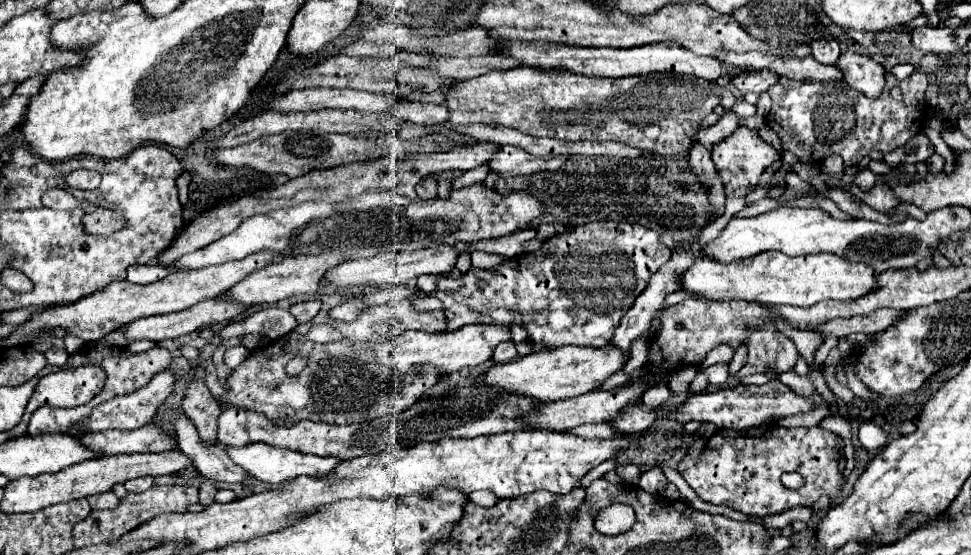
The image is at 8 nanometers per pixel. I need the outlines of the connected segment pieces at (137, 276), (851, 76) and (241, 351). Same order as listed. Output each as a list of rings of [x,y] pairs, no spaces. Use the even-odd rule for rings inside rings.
[[[132,266],[128,268],[128,276],[126,280],[130,282],[136,282],[136,284],[150,284],[150,282],[156,282],[160,278],[164,278],[168,274],[168,268],[164,266]]]
[[[846,50],[840,60],[838,60],[842,72],[844,72],[844,80],[858,92],[862,92],[868,98],[878,98],[884,90],[884,66],[870,60],[868,56],[856,54],[852,50]]]
[[[242,346],[230,348],[230,350],[226,352],[226,366],[228,366],[228,368],[236,368],[238,364],[244,362],[246,356],[248,356],[248,350],[246,350],[246,348],[242,348]]]

